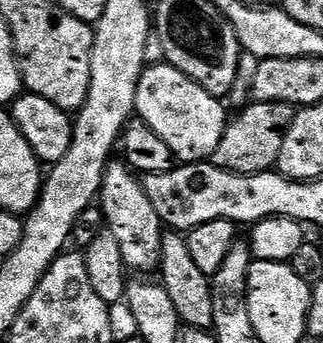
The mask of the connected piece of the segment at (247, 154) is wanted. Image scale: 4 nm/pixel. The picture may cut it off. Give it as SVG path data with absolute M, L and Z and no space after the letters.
M251 101L239 113L242 115L227 125L212 159L214 165L231 170L233 174L264 174L273 171L278 164L286 130L292 124L295 113L295 107L283 102Z

